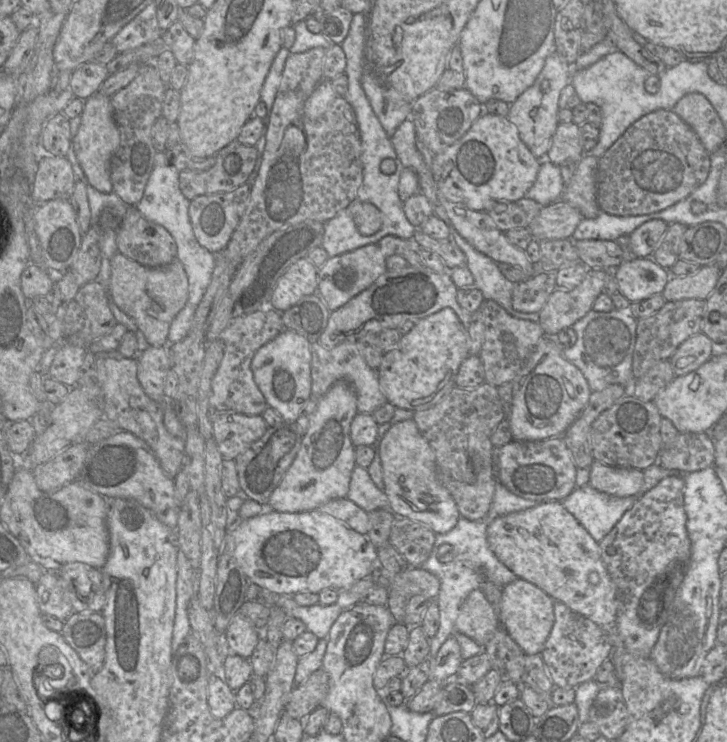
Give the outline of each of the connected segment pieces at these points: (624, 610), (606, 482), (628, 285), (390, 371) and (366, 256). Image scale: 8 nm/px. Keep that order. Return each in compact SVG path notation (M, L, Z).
M684 476L662 479L599 542L602 560L615 586L616 635L625 649L637 657L650 658L690 561L684 487Z
M596 460L590 466L589 485L612 496L635 495L641 489L643 481L643 471L636 468L612 467Z
M639 257L623 262L611 273L622 294L631 303L661 294L672 277L667 269L652 258Z
M443 308L417 320L413 328L401 336L397 346L384 354L377 370L388 402L413 412L431 408L457 387L455 378L462 362L470 356L469 349L468 330L453 309Z
M386 235L375 244L368 244L338 256L329 257L324 265L318 268L317 293L330 311L345 305L350 299L370 287L379 276L387 271L386 260L392 255L403 255L408 250L422 248L415 245L414 239L402 239Z

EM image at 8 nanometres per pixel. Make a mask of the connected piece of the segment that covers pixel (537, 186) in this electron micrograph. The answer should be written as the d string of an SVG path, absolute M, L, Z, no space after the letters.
M541 160L537 178L524 198L532 199L546 206L561 199L564 191L560 167L548 161Z

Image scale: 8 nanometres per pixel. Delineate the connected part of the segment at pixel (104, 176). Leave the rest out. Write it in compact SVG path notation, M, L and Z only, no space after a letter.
M97 92L85 100L81 113L81 123L76 136L73 138L73 147L87 181L100 192L110 193L113 191L110 159L119 144L120 132L114 120L111 97Z

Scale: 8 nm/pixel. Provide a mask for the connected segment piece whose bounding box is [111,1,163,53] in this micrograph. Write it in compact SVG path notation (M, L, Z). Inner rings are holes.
M152 1L132 21L125 25L111 42L122 53L147 43L160 42L163 30L157 19L157 9Z

